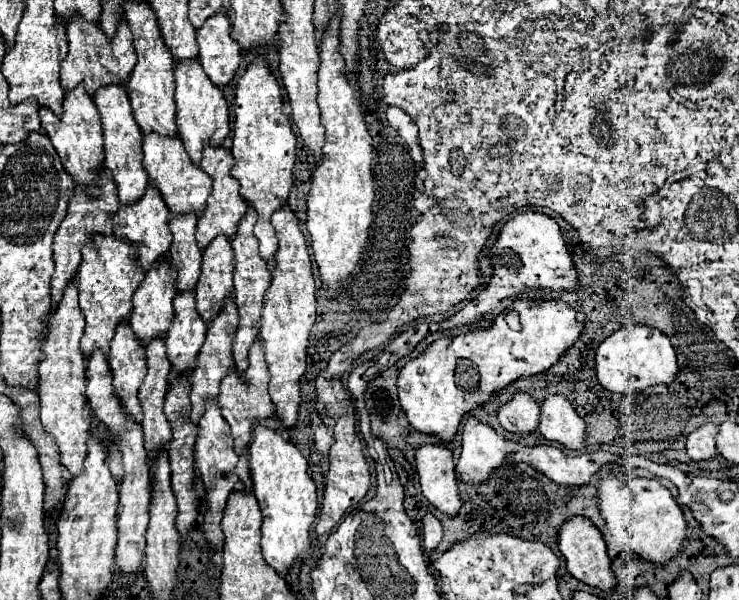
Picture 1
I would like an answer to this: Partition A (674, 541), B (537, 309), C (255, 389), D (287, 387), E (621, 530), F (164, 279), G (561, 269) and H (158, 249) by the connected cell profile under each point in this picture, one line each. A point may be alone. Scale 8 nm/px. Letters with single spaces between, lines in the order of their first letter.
A E
B
C
D
F
G
H

